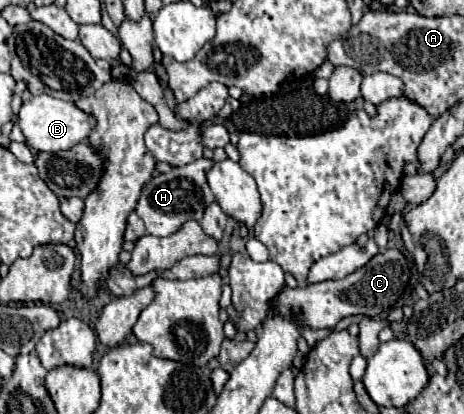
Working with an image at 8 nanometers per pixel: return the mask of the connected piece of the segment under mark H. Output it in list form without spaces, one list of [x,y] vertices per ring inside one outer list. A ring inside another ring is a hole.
[[[199,158],[199,160],[195,160],[191,164],[185,164],[181,168],[173,168],[167,174],[157,174],[157,176],[153,176],[143,186],[143,192],[139,196],[139,202],[137,202],[135,212],[145,222],[147,234],[153,234],[153,236],[169,236],[183,222],[187,222],[191,218],[201,220],[203,210],[215,200],[215,196],[209,190],[207,178],[205,178],[205,174],[207,174],[207,170],[211,166],[213,166],[213,160]]]

